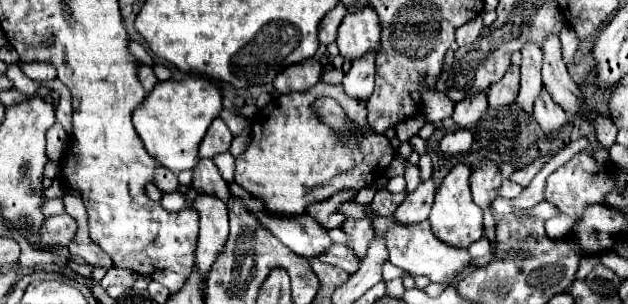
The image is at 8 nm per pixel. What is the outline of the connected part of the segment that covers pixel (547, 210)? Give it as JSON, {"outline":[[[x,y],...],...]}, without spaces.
{"outline":[[[545,200],[538,203],[533,208],[515,211],[515,216],[517,218],[520,218],[522,216],[533,216],[539,217],[545,221],[559,214],[560,214],[559,209],[557,209],[557,207],[555,207],[553,204]]]}

